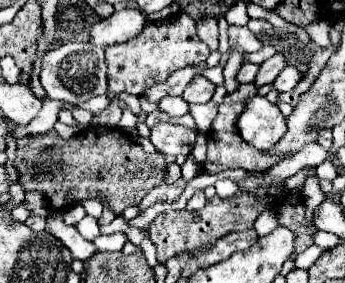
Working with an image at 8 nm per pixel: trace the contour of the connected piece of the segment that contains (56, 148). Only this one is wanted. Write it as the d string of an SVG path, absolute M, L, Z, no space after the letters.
M93 125L73 139L61 139L55 131L29 135L19 139L19 181L25 191L35 189L45 195L53 211L67 211L89 197L89 189L97 189L109 199L115 215L139 201L165 177L165 159L161 153L145 153L137 143L127 139L115 127Z

